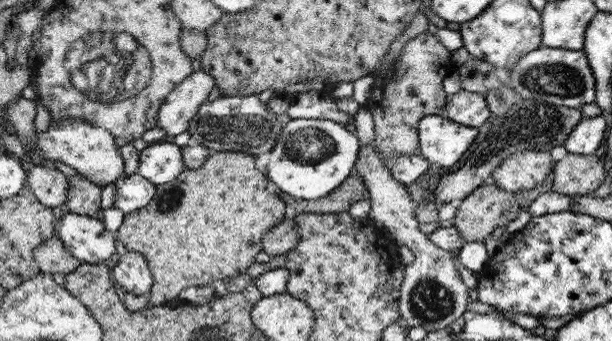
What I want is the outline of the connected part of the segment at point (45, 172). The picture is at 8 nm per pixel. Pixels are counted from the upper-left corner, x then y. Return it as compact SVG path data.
M33 166L27 172L26 183L45 207L65 205L69 181L67 176L56 167Z

